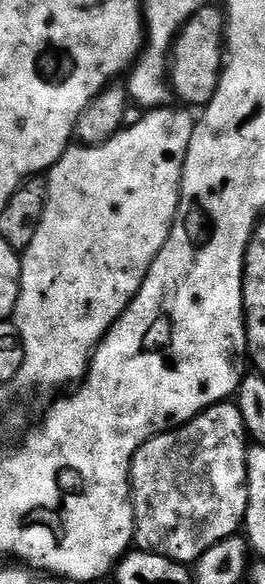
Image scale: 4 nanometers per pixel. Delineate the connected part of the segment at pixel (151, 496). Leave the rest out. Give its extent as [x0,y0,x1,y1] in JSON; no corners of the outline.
[130,402,248,565]

